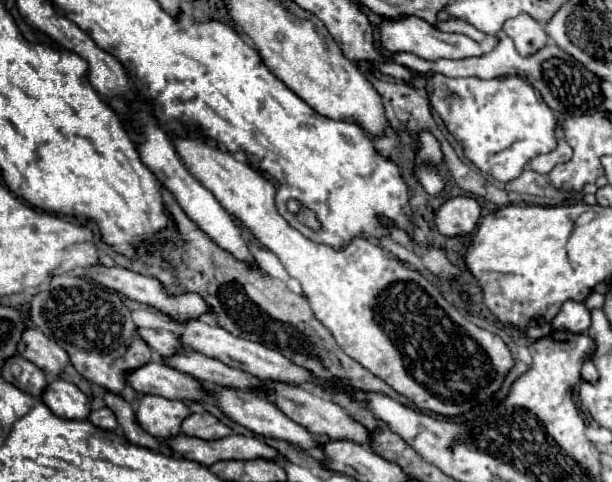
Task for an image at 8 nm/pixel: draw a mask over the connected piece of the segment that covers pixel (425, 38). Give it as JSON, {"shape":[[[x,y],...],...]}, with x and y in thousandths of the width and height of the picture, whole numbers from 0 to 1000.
{"shape":[[[629,41],[623,50],[623,91],[632,108],[672,108],[691,124],[717,124],[717,120],[734,120],[734,124],[757,124],[770,116],[789,116],[802,108],[810,95],[806,77],[796,77],[791,85],[779,91],[760,71],[727,71],[711,58],[701,58],[694,41]]]}

